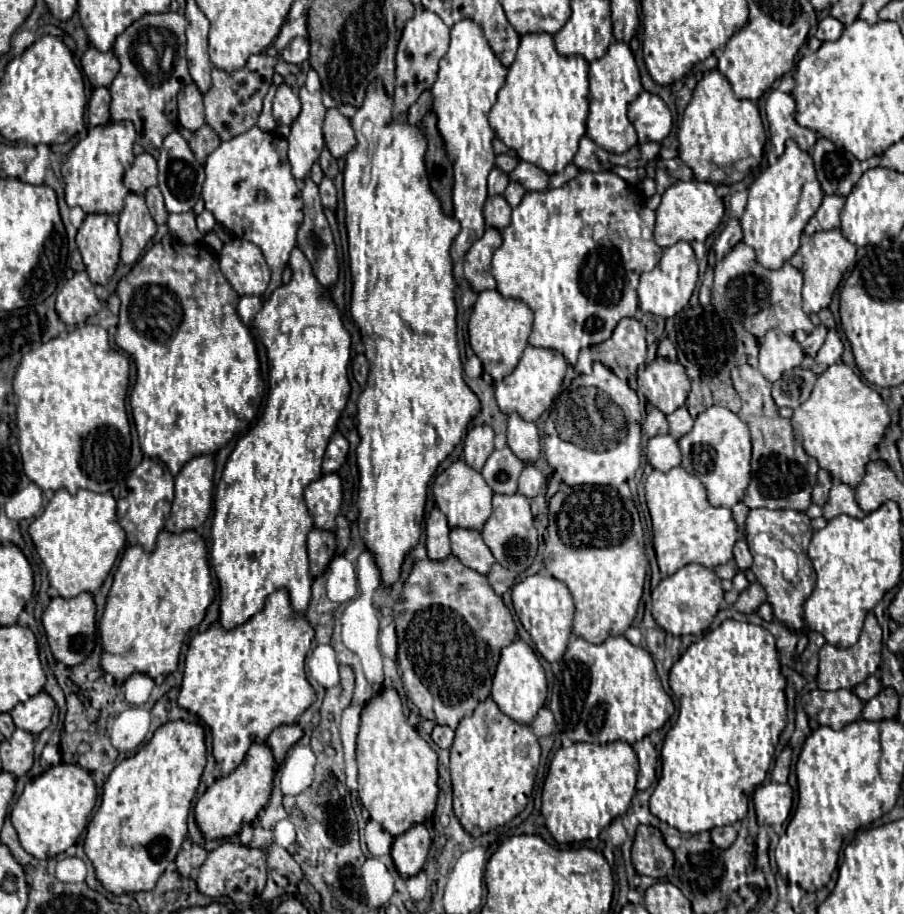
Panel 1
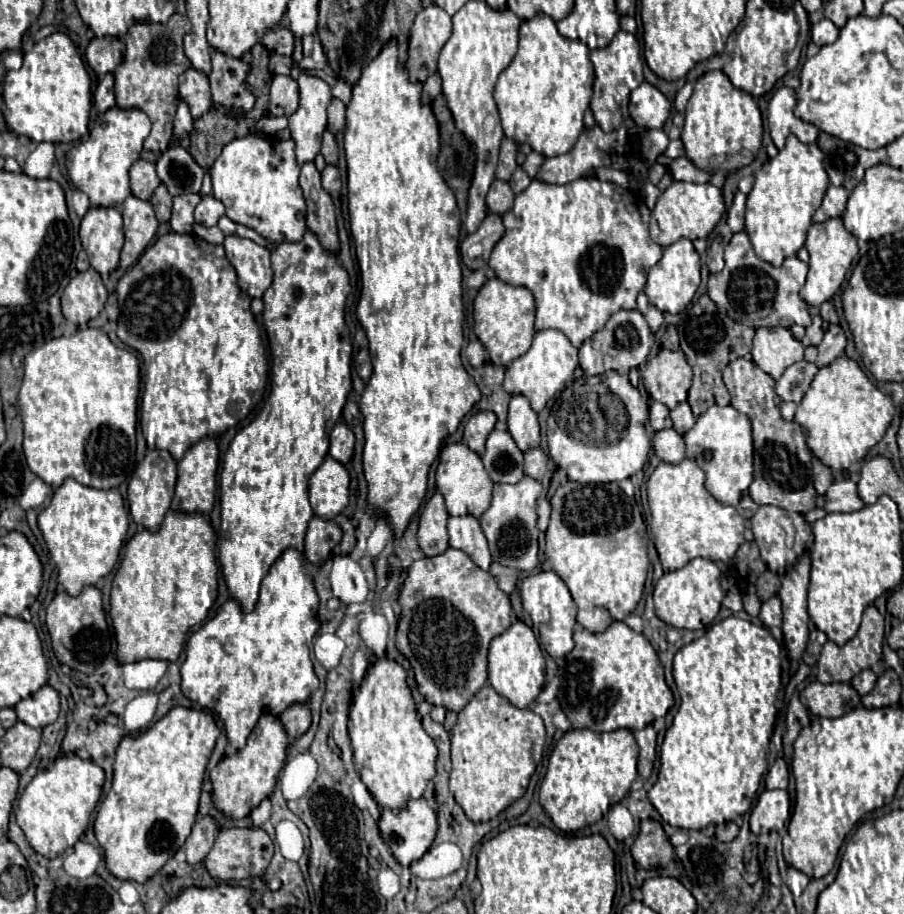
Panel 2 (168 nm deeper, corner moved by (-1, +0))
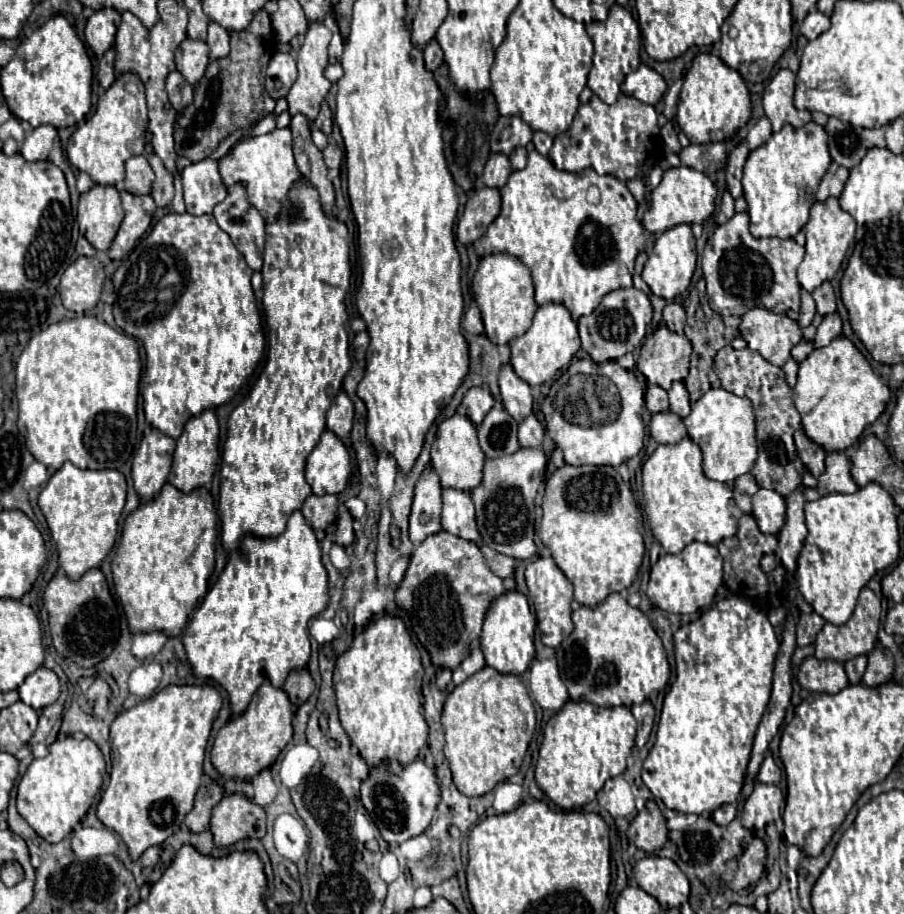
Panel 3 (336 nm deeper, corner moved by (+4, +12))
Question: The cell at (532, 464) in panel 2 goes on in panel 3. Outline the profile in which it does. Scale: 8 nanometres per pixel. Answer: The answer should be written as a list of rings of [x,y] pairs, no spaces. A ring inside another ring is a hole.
[[[532,413],[520,423],[518,441],[522,447],[540,447],[542,439],[544,439],[544,427],[538,421],[538,417]]]

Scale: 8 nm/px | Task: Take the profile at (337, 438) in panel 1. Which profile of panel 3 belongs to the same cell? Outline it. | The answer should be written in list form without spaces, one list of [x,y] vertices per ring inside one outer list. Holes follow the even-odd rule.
[[[340,391],[326,415],[326,427],[330,427],[330,431],[334,431],[340,439],[344,439],[352,429],[352,419],[354,419],[354,405],[348,399],[348,395]]]

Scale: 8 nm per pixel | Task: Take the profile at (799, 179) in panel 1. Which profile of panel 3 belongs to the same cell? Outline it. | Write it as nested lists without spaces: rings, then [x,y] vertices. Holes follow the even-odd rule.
[[[814,121],[800,129],[786,125],[778,133],[772,133],[764,145],[750,151],[742,177],[744,197],[748,201],[750,233],[758,239],[794,237],[808,223],[808,211],[814,203],[816,189],[830,163],[828,133]]]

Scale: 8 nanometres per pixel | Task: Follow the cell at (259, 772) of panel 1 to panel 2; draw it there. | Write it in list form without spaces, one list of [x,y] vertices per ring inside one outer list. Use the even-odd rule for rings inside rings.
[[[263,715],[251,735],[247,737],[247,745],[231,757],[225,757],[213,771],[213,805],[229,819],[243,819],[247,817],[265,797],[269,797],[275,789],[277,775],[287,757],[287,733],[279,723],[279,717]]]

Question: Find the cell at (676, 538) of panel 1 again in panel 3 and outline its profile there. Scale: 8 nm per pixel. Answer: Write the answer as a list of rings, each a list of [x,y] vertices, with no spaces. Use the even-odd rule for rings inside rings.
[[[690,437],[674,445],[656,447],[642,465],[642,491],[650,529],[668,553],[678,553],[692,541],[714,545],[720,539],[732,537],[742,517],[742,511],[732,499],[732,489],[702,473],[702,451]]]

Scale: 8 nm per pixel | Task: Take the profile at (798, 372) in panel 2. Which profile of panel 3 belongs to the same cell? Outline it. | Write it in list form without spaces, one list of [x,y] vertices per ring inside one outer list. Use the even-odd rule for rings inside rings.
[[[802,339],[794,349],[792,349],[792,357],[800,363],[802,359],[806,359],[806,355],[810,355],[810,351],[814,349],[814,343],[812,341],[806,341],[806,339]]]

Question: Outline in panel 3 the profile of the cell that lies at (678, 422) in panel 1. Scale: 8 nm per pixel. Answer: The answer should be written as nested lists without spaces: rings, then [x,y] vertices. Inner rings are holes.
[[[682,381],[672,383],[672,389],[668,391],[670,397],[670,411],[674,411],[680,417],[688,417],[690,413],[690,401],[688,401],[688,391]]]

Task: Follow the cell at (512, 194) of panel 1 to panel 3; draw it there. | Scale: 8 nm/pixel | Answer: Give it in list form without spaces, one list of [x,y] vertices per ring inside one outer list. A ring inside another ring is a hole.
[[[516,147],[516,149],[510,153],[512,169],[522,169],[522,167],[526,167],[526,159],[528,159],[526,147]]]

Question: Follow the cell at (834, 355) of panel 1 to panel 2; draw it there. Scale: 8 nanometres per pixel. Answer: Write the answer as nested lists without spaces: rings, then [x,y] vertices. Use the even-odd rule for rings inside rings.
[[[829,325],[823,341],[819,343],[819,357],[815,361],[817,367],[827,367],[829,363],[833,363],[839,355],[843,355],[845,351],[845,345],[847,345],[847,339],[845,339],[845,333],[839,325]]]

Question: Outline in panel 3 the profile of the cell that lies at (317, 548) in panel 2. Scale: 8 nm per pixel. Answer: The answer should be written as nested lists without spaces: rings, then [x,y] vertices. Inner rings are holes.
[[[310,495],[302,505],[302,513],[306,521],[314,527],[314,531],[324,531],[328,525],[332,525],[336,521],[336,509],[336,495]]]

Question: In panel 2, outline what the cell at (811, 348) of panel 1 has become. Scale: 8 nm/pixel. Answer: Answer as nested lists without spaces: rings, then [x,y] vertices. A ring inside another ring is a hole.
[[[813,317],[813,325],[807,327],[807,335],[805,335],[805,339],[803,339],[803,345],[805,345],[805,347],[809,347],[809,345],[815,345],[815,347],[817,347],[817,345],[821,343],[823,335],[825,335],[825,331],[823,331],[823,321],[821,321],[821,317]]]

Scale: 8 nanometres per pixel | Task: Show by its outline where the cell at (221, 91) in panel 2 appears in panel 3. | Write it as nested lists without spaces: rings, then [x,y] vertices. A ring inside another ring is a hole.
[[[210,21],[208,25],[208,39],[206,39],[208,47],[210,47],[210,57],[218,59],[218,57],[226,57],[230,51],[228,45],[228,31],[224,27],[220,27],[218,23]]]

